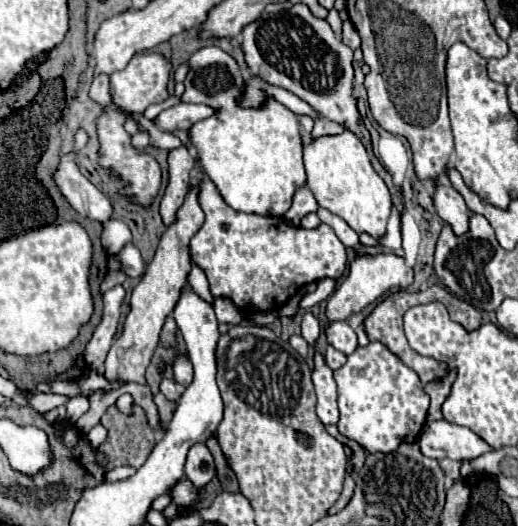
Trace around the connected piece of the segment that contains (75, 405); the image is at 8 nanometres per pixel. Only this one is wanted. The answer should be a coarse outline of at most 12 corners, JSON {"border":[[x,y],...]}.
{"border":[[85,396],[71,398],[67,404],[67,420],[77,422],[89,410]]}

